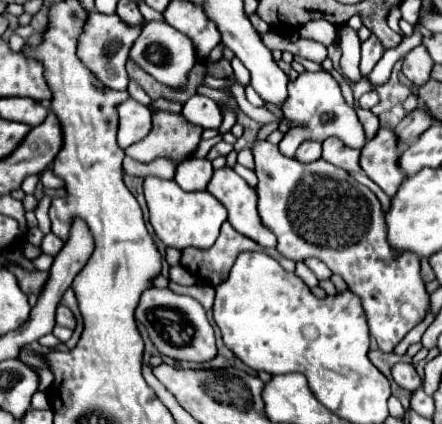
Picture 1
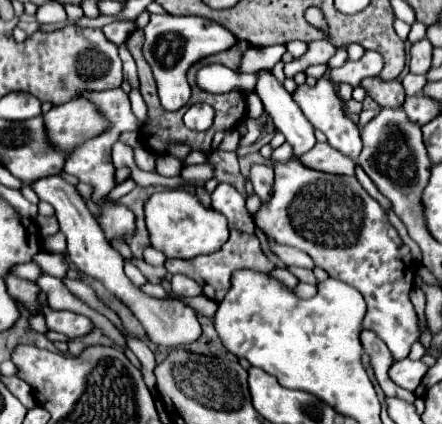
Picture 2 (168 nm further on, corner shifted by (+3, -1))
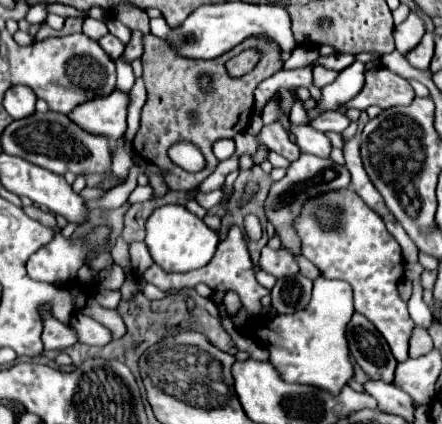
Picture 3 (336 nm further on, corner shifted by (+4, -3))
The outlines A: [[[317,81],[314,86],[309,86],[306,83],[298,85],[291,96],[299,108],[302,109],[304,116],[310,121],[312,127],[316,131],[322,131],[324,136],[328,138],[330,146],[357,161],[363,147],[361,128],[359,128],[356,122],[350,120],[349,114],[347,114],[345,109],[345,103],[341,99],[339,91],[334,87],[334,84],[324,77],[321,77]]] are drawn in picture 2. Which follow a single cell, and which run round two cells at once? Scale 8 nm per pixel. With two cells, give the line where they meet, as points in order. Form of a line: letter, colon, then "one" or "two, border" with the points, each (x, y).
A: one

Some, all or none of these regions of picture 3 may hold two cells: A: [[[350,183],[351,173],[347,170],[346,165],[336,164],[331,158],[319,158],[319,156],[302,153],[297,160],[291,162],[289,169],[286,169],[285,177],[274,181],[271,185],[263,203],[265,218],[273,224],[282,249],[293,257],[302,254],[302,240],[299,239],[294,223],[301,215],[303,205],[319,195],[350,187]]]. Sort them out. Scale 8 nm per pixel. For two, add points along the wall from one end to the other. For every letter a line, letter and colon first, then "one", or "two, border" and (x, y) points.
A: one

